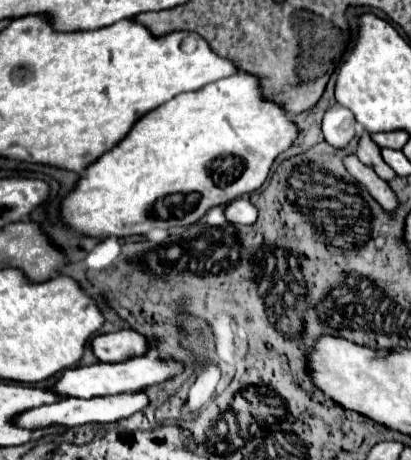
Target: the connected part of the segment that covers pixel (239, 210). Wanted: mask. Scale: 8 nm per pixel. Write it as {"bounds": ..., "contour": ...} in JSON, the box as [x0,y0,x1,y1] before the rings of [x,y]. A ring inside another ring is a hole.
{"bounds":[224,197,258,225],"contour":[[[240,197],[226,205],[224,215],[226,221],[232,225],[252,225],[258,217],[258,209],[254,209],[254,205],[246,197]]]}

